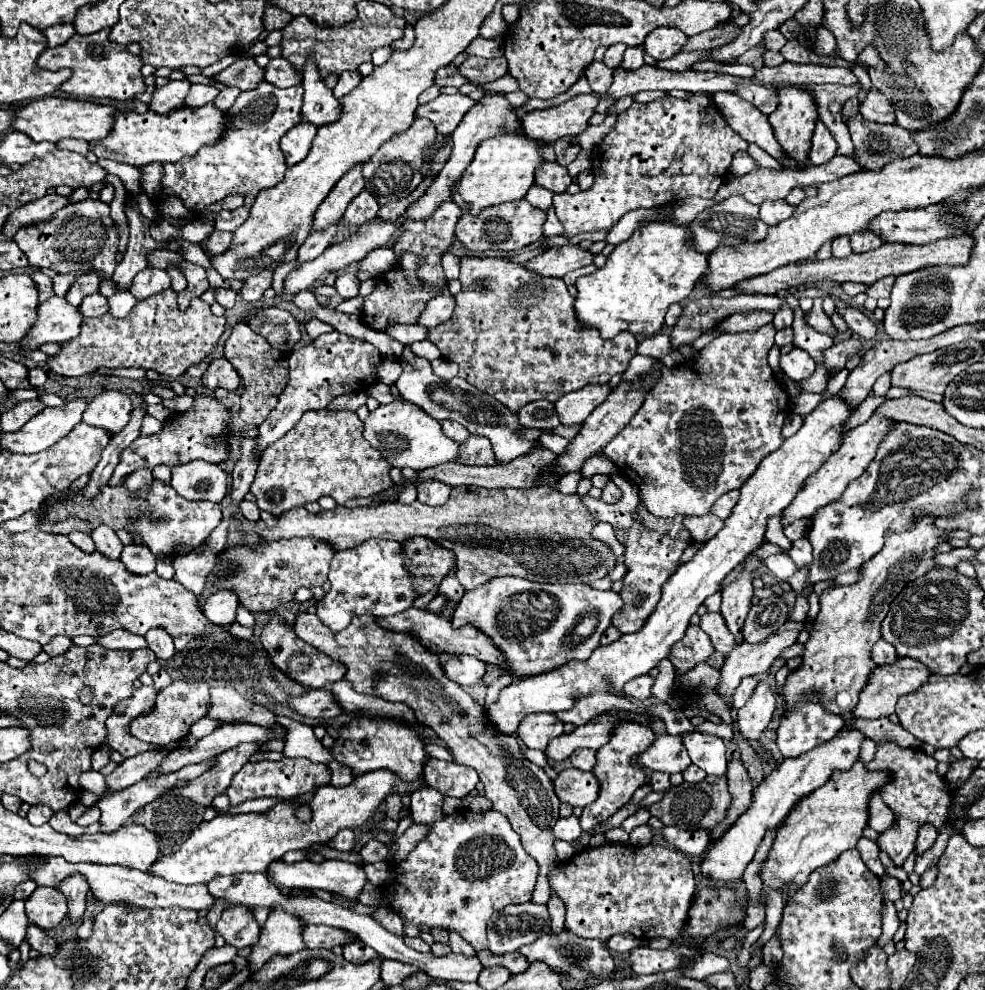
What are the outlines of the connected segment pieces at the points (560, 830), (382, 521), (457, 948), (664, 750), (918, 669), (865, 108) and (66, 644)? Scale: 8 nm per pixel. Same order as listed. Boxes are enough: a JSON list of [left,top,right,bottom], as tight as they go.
[[554,814,582,842],[238,486,616,590],[448,932,474,956],[634,734,692,774],[852,658,930,718],[860,90,896,124],[42,636,72,656]]

